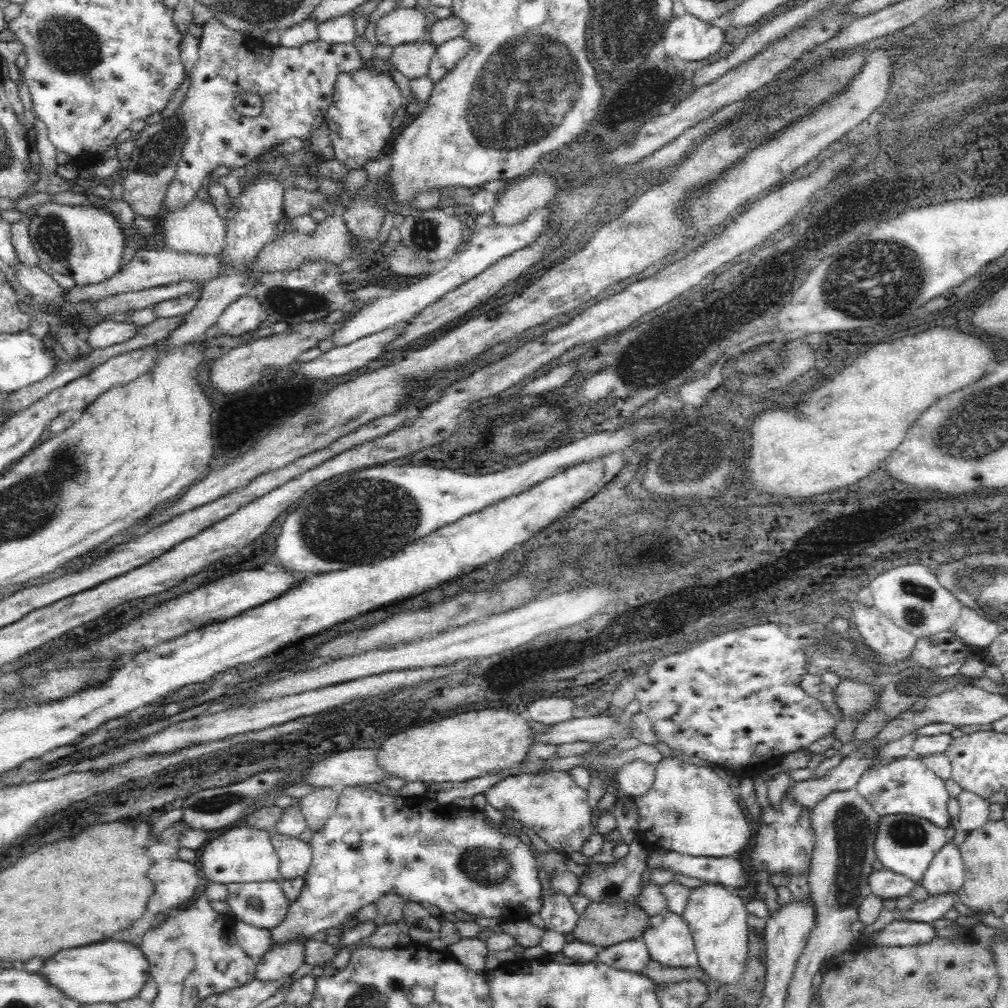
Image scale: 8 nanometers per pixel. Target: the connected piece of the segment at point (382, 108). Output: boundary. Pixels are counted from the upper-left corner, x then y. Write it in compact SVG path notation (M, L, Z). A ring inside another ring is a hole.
M375 66L342 73L338 76L333 98L328 106L328 128L335 158L348 168L362 168L371 160L383 156L382 150L392 140L397 130L392 128L392 118L402 106L402 94L390 71L380 72Z

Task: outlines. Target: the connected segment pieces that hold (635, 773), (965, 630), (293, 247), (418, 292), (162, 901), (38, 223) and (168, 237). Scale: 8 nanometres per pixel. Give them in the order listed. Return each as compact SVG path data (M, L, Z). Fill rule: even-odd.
M632 760L617 774L620 789L630 798L643 796L655 780L655 766L644 760Z
M963 606L960 616L952 628L964 644L988 646L1000 633L998 623L979 616L972 608Z
M342 214L328 215L322 222L317 223L316 232L312 235L304 235L299 231L290 233L287 237L274 239L261 248L257 254L257 261L252 268L252 275L256 278L258 273L292 271L298 268L304 260L327 260L332 264L343 264L348 256L354 254L354 239L348 233L348 227L344 223Z
M542 207L532 212L524 222L514 226L493 224L476 228L472 238L470 238L470 242L463 246L464 250L460 248L458 252L453 254L446 268L442 268L440 272L421 276L416 284L397 288L397 291L392 296L380 298L368 305L359 305L354 313L343 319L342 326L338 330L334 330L328 338L332 339L333 348L348 346L352 342L377 334L377 332L387 328L406 323L412 316L419 314L426 306L442 298L446 292L451 292L454 288L458 288L458 286L470 280L470 278L477 276L484 268L494 264L496 260L500 260L500 258L504 258L504 256L508 256L508 254L512 254L512 252L521 248L530 246L540 232L544 232L546 214L548 214L548 207Z
M161 859L149 870L149 878L155 891L148 902L148 912L166 913L170 908L179 909L181 904L191 901L200 878L196 866L184 860Z
M53 201L34 206L35 214L31 215L29 222L29 237L38 255L38 260L48 264L52 271L74 279L76 285L94 285L114 277L120 271L126 236L121 223L108 210L97 204L66 205Z
M198 198L189 202L185 207L176 209L166 218L162 218L155 229L155 234L157 238L154 243L160 248L175 250L178 253L192 253L202 257L210 255L218 257L225 245L226 227L222 223L222 219L216 209L214 209L214 206L210 205L206 200Z

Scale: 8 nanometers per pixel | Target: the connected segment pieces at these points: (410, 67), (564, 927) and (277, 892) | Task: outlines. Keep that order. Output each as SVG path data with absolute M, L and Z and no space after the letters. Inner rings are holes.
M425 38L413 43L393 47L391 64L408 79L428 76L430 61L437 46Z
M552 888L539 914L544 919L546 930L556 931L563 935L566 932L573 932L579 917L570 901L570 894L552 891Z
M278 881L228 883L231 914L258 928L272 929L286 916L290 902Z

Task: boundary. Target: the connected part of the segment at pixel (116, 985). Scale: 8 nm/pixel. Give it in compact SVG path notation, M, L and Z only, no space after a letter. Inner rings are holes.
M106 939L58 951L56 956L45 959L36 973L42 975L54 988L60 989L66 997L81 1005L93 1005L136 997L138 990L144 986L144 980L151 978L149 968L141 947L128 945L126 941Z

